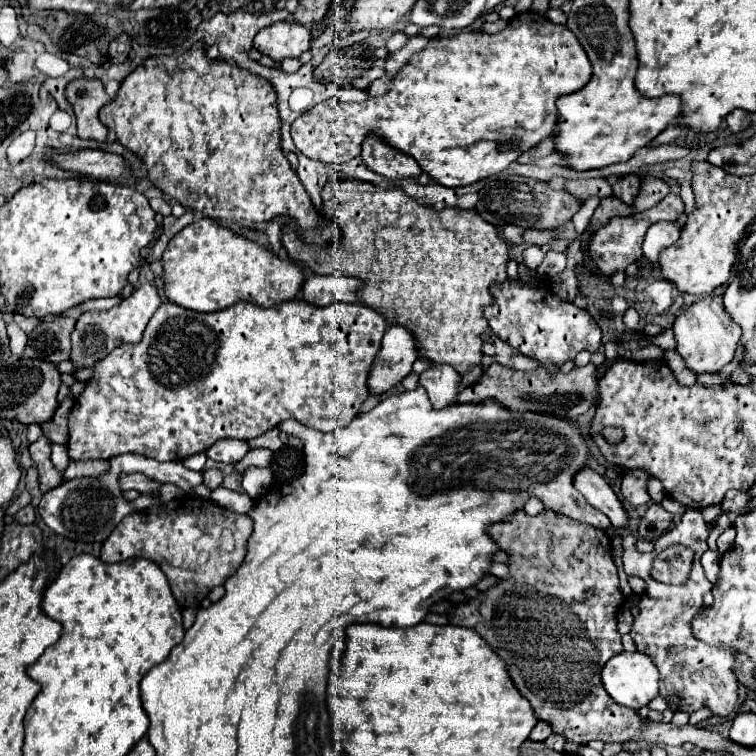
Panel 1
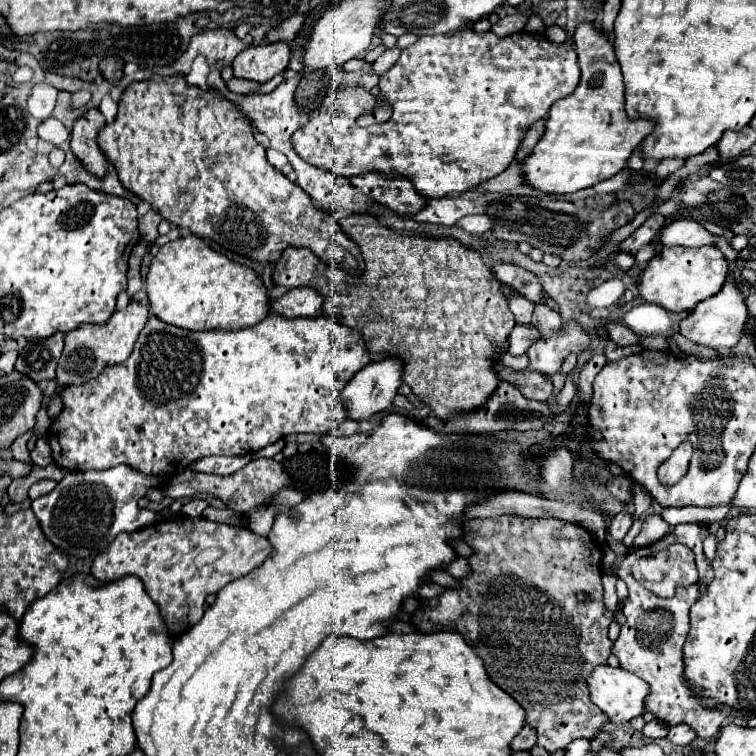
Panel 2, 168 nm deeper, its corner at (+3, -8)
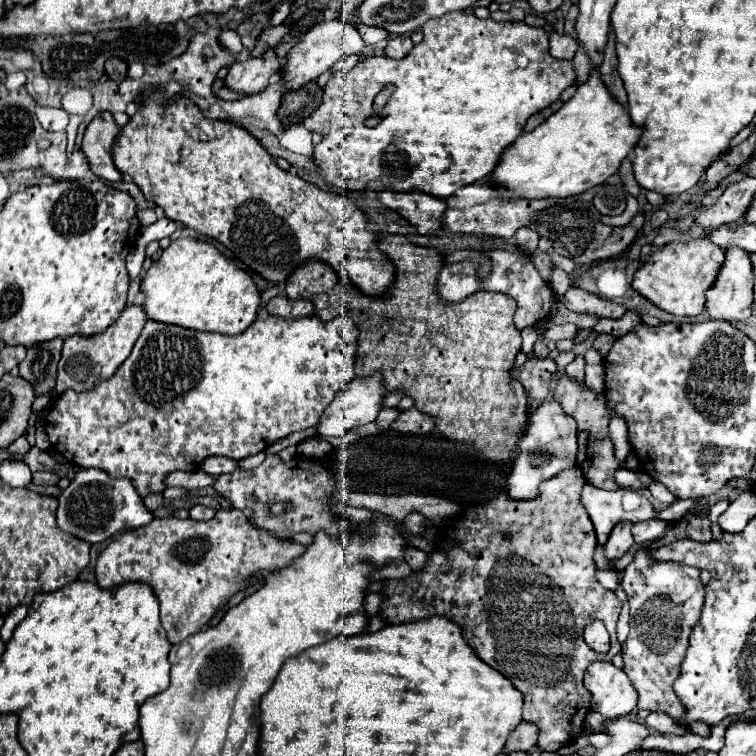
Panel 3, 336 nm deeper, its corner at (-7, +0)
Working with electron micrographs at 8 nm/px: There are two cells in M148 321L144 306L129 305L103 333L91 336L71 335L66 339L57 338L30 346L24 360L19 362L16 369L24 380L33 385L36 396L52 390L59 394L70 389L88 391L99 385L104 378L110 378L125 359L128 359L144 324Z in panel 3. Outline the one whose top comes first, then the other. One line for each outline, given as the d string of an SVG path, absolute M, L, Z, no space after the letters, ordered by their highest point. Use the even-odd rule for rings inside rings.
M132 304L124 308L116 322L103 333L91 336L77 334L64 339L61 359L58 362L55 393L64 394L70 389L88 391L99 385L104 378L110 378L125 359L128 359L144 324L148 321L144 306Z
M61 338L34 344L17 365L20 376L33 385L36 396L55 390L63 346L64 339Z

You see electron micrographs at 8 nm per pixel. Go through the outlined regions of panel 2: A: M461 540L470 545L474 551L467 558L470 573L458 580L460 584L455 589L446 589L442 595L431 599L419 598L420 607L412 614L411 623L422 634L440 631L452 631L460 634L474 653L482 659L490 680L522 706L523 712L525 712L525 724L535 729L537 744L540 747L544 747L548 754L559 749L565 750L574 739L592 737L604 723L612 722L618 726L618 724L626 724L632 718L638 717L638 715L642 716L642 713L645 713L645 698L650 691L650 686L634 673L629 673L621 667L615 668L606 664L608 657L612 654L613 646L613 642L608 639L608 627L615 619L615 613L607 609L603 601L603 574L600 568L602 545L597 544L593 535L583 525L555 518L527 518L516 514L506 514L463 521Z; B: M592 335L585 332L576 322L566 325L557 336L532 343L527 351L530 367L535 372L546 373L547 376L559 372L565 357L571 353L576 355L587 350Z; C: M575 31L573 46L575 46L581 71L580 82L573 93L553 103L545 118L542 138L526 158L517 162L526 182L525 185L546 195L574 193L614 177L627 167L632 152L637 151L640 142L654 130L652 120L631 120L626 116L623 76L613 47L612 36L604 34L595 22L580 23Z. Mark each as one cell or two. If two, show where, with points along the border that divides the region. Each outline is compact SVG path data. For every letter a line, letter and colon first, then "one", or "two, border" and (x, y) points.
A: two, border (605, 664), (599, 664), (585, 678), (584, 682), (587, 685), (590, 700), (609, 721)
B: one
C: one

